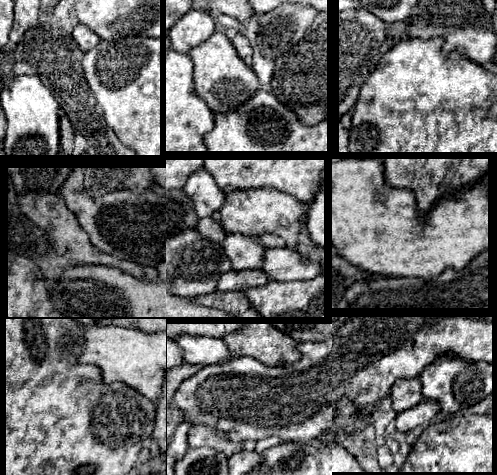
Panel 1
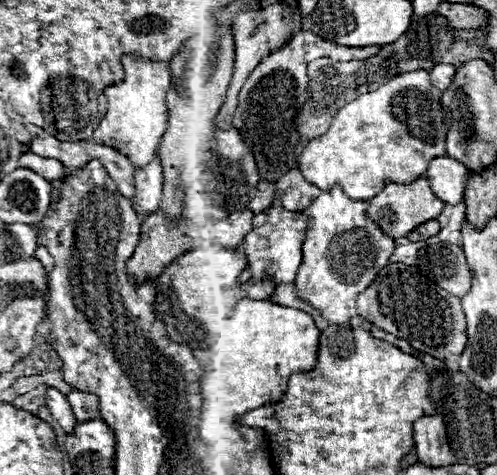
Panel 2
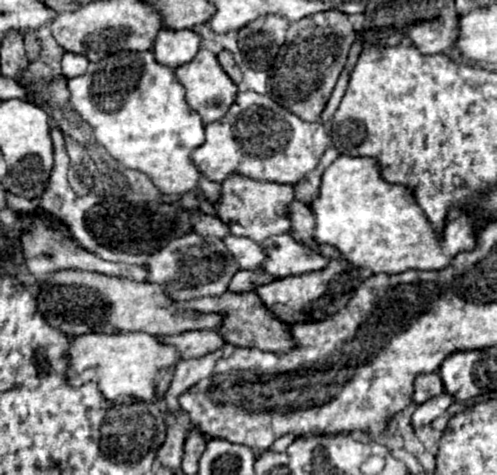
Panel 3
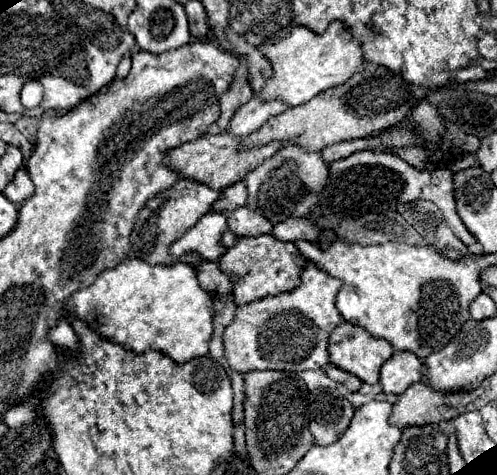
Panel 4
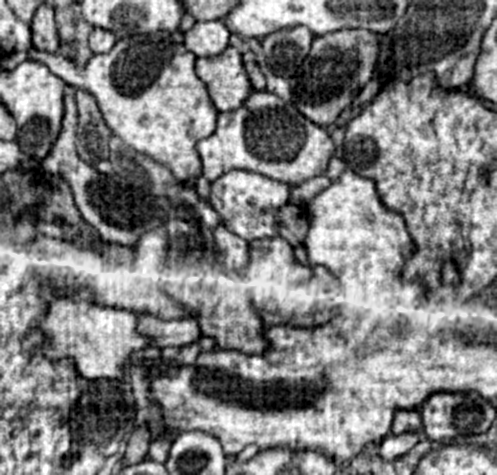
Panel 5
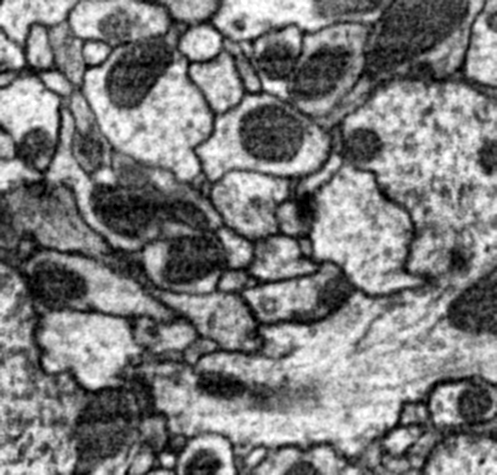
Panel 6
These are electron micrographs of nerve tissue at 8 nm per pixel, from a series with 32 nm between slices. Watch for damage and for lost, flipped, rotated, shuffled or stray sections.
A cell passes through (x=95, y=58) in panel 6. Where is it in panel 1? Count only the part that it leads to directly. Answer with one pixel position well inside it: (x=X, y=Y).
(x=87, y=39)

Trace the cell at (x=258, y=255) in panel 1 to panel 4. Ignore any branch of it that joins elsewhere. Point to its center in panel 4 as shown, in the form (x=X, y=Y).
(x=240, y=221)

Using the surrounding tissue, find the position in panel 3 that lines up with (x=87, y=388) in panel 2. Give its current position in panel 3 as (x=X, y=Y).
(x=409, y=383)

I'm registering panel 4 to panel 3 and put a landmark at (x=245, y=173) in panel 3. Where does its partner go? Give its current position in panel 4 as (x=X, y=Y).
(x=282, y=292)

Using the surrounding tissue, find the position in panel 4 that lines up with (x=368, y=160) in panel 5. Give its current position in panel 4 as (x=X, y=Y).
(x=197, y=375)

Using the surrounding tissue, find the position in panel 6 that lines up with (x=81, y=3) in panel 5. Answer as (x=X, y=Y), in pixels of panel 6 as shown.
(x=71, y=15)

